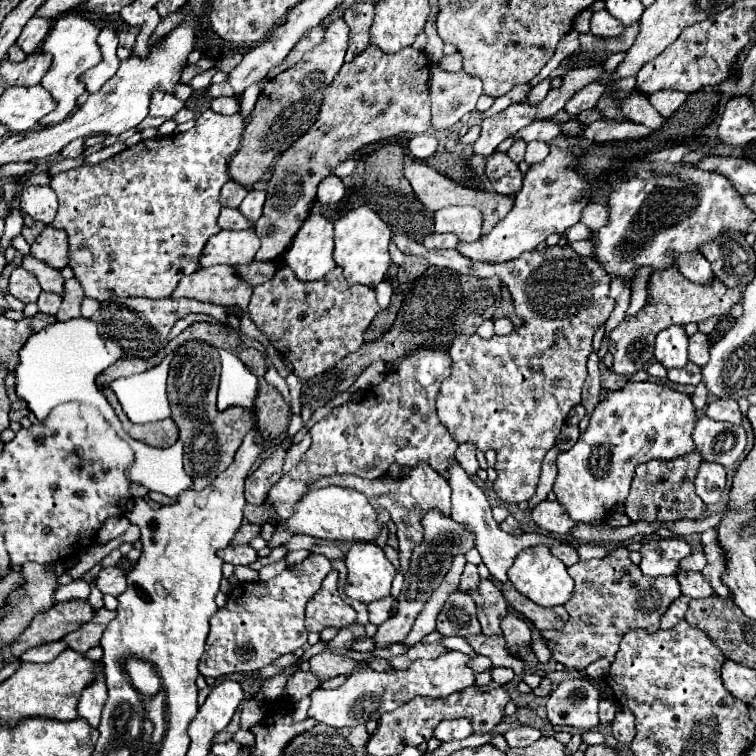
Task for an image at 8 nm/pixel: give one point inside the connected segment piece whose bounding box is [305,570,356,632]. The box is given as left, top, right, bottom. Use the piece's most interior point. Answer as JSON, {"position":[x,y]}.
{"position":[327,608]}

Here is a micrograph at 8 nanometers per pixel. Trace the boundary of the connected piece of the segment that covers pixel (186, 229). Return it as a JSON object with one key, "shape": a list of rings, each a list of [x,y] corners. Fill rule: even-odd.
{"shape":[[[208,108],[206,112],[200,114],[196,124],[188,132],[142,140],[136,146],[130,146],[130,148],[118,152],[116,156],[112,156],[112,158],[108,158],[108,160],[104,160],[104,162],[100,162],[96,166],[88,166],[84,162],[78,168],[72,168],[72,170],[66,170],[66,172],[50,176],[50,188],[56,192],[58,204],[60,204],[52,226],[58,228],[58,230],[64,230],[68,234],[68,244],[70,244],[70,254],[68,254],[70,262],[68,262],[68,266],[74,270],[74,278],[82,284],[82,290],[84,290],[86,298],[94,298],[98,302],[106,302],[110,298],[168,298],[174,292],[174,288],[178,286],[178,282],[182,280],[182,276],[188,276],[188,274],[198,270],[198,258],[200,258],[202,248],[206,246],[210,236],[220,232],[220,228],[216,226],[216,218],[218,218],[220,208],[222,208],[222,204],[220,204],[220,188],[230,180],[228,164],[230,164],[230,158],[240,148],[244,124],[246,122],[242,120],[240,114],[224,116],[224,114],[212,112]]]}

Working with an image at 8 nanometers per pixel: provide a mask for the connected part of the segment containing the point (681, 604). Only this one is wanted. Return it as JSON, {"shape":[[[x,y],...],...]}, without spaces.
{"shape":[[[688,596],[676,598],[676,600],[670,604],[670,608],[666,610],[666,614],[664,614],[662,622],[660,622],[660,628],[662,628],[662,630],[674,628],[674,626],[684,618],[684,614],[686,614],[686,610],[688,610],[688,602],[690,602]]]}

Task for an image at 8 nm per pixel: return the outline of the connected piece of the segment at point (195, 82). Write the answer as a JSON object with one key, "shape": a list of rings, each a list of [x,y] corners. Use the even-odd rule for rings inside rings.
{"shape":[[[210,68],[210,70],[204,70],[204,72],[200,72],[200,74],[196,74],[190,82],[188,82],[188,86],[192,88],[192,90],[200,90],[200,88],[206,88],[208,84],[210,84],[210,80],[212,80],[212,76],[216,74],[216,70],[214,68]]]}

